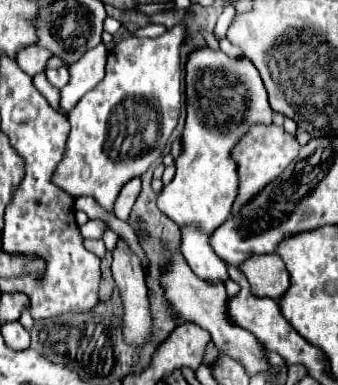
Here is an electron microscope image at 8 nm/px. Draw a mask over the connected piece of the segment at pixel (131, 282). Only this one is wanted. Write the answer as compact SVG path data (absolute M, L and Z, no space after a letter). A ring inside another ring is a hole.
M117 239L113 251L113 279L121 291L125 305L125 339L141 345L149 337L151 317L147 307L147 289L141 259L129 249L125 239Z

